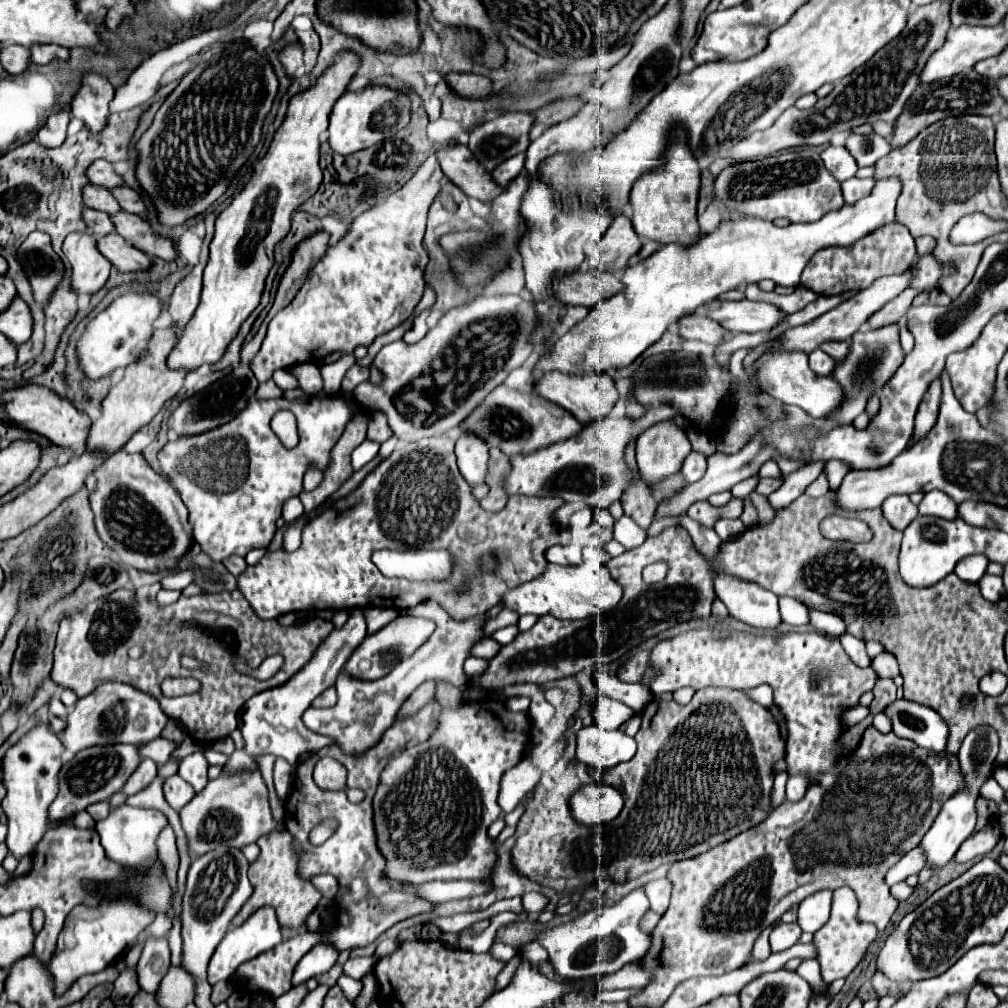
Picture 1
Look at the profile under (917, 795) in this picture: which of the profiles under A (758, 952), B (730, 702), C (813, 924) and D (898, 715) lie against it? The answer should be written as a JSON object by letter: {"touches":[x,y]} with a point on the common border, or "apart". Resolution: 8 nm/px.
{"A":{"touches":[754,943]},"B":{"touches":[725,840]},"C":{"touches":[815,892]},"D":{"touches":[915,742]}}

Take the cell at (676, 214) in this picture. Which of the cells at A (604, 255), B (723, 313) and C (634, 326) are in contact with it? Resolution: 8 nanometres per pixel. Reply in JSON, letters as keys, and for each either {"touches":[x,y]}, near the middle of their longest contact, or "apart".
{"A":{"touches":[634,229]},"B":"apart","C":{"touches":[681,244]}}

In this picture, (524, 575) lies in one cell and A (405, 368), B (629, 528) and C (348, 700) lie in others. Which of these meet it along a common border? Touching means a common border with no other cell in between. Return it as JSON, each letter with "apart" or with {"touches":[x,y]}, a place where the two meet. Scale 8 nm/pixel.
{"A":{"touches":[410,441]},"B":"apart","C":{"touches":[449,614]}}

